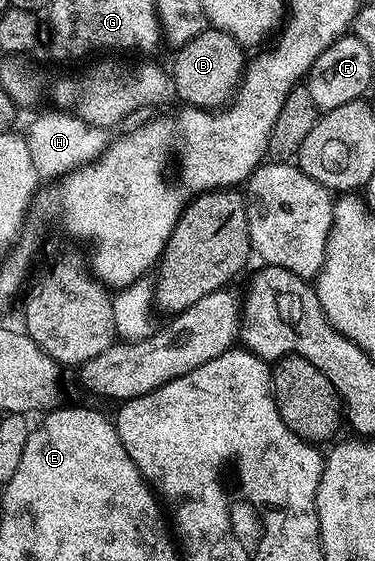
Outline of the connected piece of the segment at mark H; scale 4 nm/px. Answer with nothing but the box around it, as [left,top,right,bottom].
[23,109,111,181]

